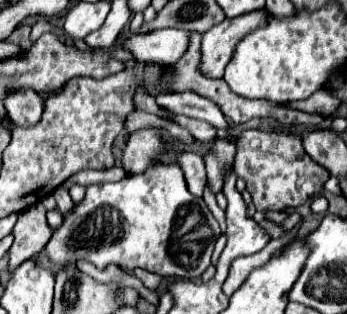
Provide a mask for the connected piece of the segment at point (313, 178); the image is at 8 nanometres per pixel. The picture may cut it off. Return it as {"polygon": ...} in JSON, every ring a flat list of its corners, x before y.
{"polygon":[[244,130,236,142,236,160,234,160,234,172,238,178,246,182,246,190,252,196,252,202,256,210,284,210,304,204,308,198,318,194,324,188,324,182,330,178,328,170,314,162,302,148,302,136,300,134,286,134,284,138,276,138,276,132,264,132,264,130]]}

